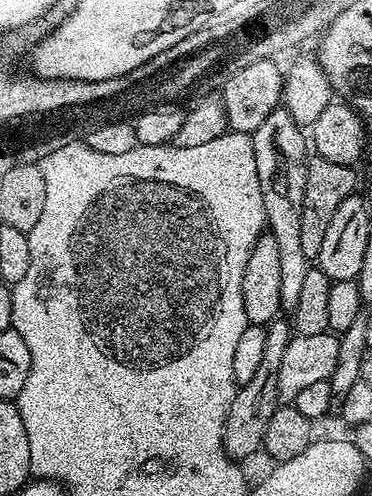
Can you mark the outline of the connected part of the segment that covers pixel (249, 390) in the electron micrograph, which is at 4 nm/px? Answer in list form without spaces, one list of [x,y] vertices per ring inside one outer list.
[[[277,318],[267,325],[266,347],[262,353],[262,362],[250,382],[239,385],[236,396],[230,402],[230,410],[224,423],[224,451],[237,462],[244,462],[247,456],[252,456],[263,449],[266,438],[266,426],[281,403],[278,394],[278,370],[282,366],[282,354],[286,354],[286,346],[294,335],[293,329],[284,321]]]

